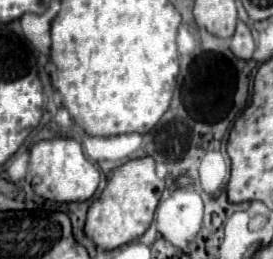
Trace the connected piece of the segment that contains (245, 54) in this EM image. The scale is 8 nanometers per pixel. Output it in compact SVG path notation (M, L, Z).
M239 21L239 23L237 23L237 31L235 31L235 35L231 37L229 47L231 47L231 53L233 53L237 59L249 61L249 59L253 57L255 41L253 41L251 29L249 29L243 21Z

